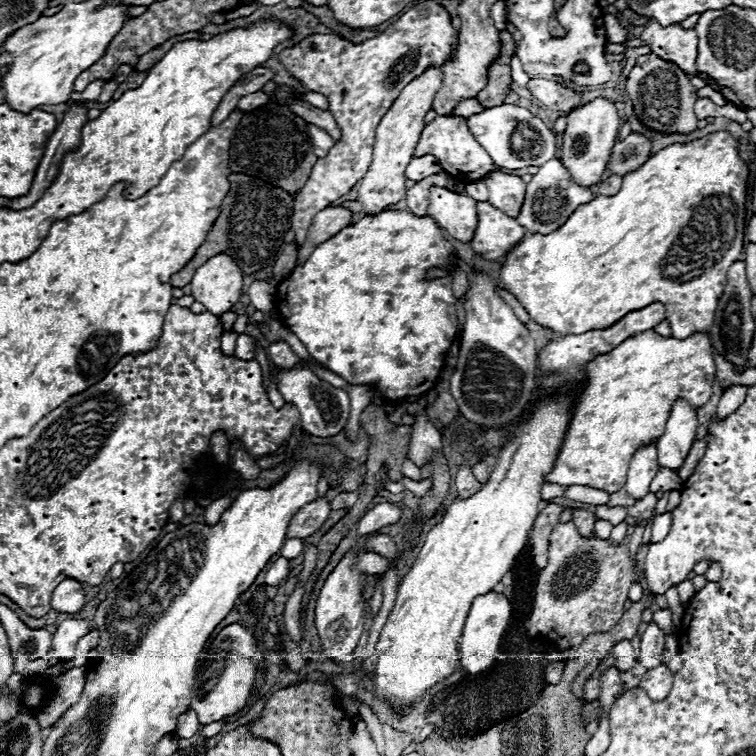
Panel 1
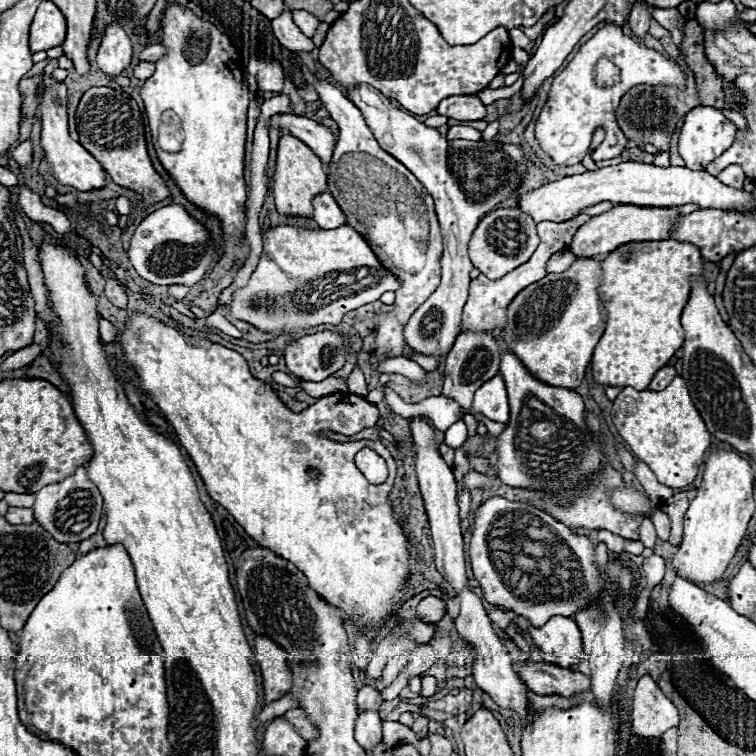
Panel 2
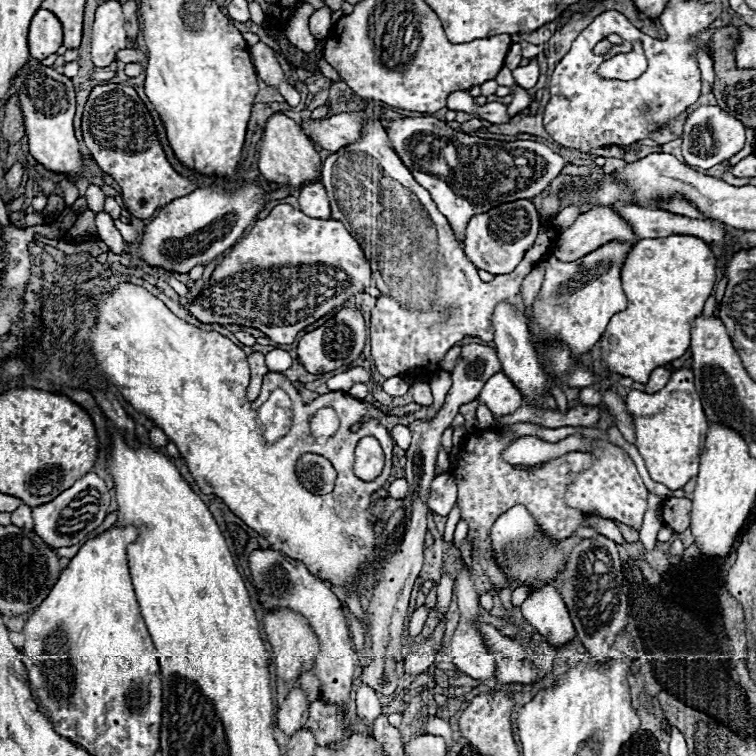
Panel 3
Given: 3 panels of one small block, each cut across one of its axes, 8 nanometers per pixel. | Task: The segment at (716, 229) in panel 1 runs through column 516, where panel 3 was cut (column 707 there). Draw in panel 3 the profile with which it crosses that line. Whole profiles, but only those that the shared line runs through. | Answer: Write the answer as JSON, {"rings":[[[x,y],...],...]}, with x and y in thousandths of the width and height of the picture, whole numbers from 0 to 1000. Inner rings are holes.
{"rings":[[[892,310],[884,315],[852,315],[839,323],[823,352],[823,381],[831,394],[831,407],[812,415],[796,442],[796,481],[807,492],[833,497],[839,505],[854,508],[865,487],[881,484],[899,474],[913,458],[913,434],[947,376],[947,339],[939,325],[921,312]]]}

